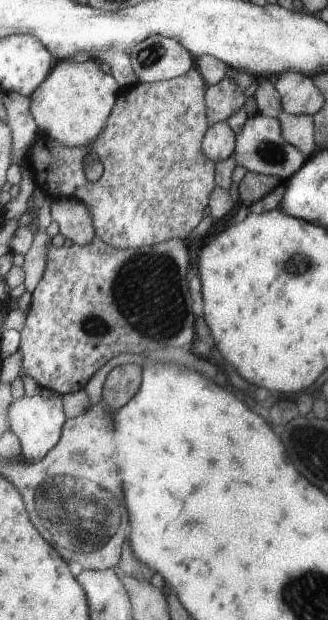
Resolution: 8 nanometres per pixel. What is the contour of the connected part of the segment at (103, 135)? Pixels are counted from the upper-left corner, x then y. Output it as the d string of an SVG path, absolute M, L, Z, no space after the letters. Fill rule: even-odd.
M193 64L193 66L189 68L185 74L179 75L177 78L157 81L154 83L135 82L133 86L122 89L118 93L118 98L114 102L114 105L111 107L110 114L106 118L105 125L102 126L101 132L86 145L63 146L56 143L54 140L49 140L47 134L41 133L34 142L32 151L30 152L31 166L34 170L38 186L43 188L51 201L53 199L63 197L73 197L74 199L79 199L90 212L95 236L102 239L104 243L107 243L107 246L112 246L116 249L128 249L146 247L169 239L179 239L183 241L185 236L187 236L187 234L189 234L189 232L191 232L191 230L199 224L199 220L203 218L203 214L201 214L201 212L203 212L203 208L205 208L205 206L208 206L208 204L205 204L205 200L207 200L207 196L211 196L211 192L216 186L214 183L214 162L211 159L208 159L203 154L202 150L202 138L206 134L207 128L209 128L203 96L206 89L207 84L204 82L196 65ZM90 150L93 150L93 152L99 156L99 161L103 167L101 176L99 176L99 179L94 182L87 181L87 179L85 179L81 165L83 158Z

